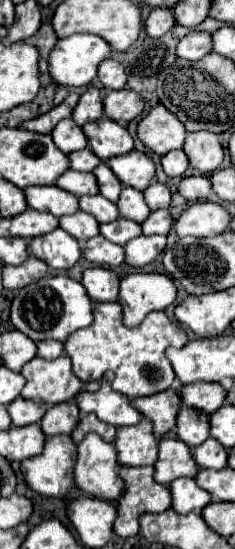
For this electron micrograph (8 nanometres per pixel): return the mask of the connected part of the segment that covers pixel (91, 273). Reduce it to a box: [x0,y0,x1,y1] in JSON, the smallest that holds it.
[82,266,120,302]

